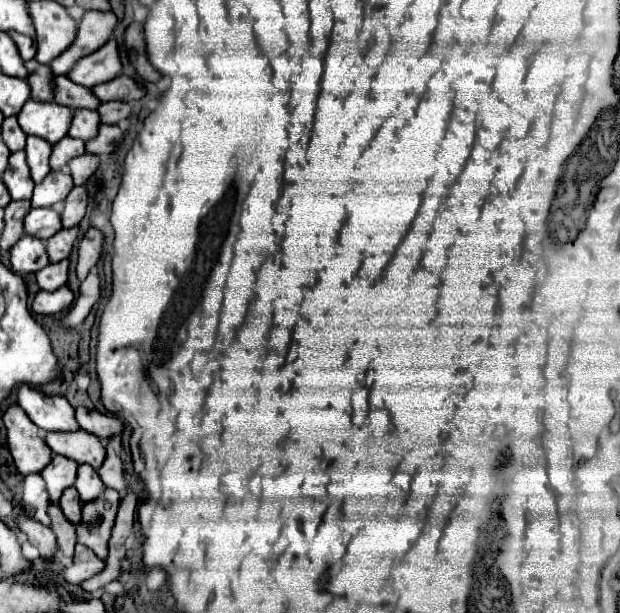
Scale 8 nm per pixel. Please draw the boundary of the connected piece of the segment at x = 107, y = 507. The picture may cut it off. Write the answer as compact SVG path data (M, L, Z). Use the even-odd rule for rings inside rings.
M105 488L101 498L83 506L83 520L77 526L77 542L95 550L99 558L107 558L107 550L109 550L107 542L115 526L119 502L121 502L119 492Z

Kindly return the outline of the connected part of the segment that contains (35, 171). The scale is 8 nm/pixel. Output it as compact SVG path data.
M29 136L27 138L27 146L25 146L25 152L27 152L27 164L31 168L31 176L35 180L35 184L39 184L49 172L49 156L51 156L51 144L45 142L45 138L35 138L35 136Z

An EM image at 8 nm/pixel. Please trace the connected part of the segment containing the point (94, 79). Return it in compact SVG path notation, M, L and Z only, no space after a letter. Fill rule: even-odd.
M109 40L97 52L81 58L73 66L73 70L69 72L69 78L75 84L81 84L85 88L95 88L97 84L109 82L119 72L121 72L119 48L117 48L117 42L115 40Z

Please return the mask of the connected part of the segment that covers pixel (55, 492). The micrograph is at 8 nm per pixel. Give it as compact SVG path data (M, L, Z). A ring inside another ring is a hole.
M53 456L51 464L41 472L41 476L47 482L47 492L49 492L51 500L59 500L63 490L67 490L75 484L77 468L79 468L79 464L71 462L71 458Z

